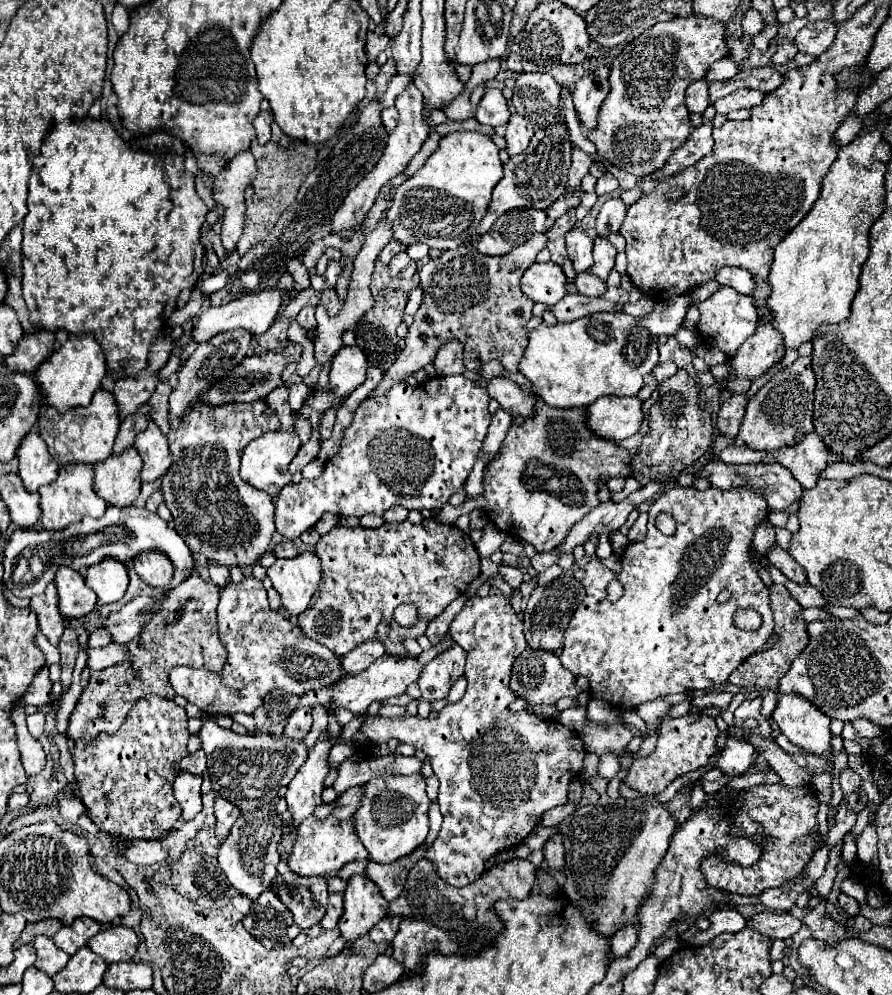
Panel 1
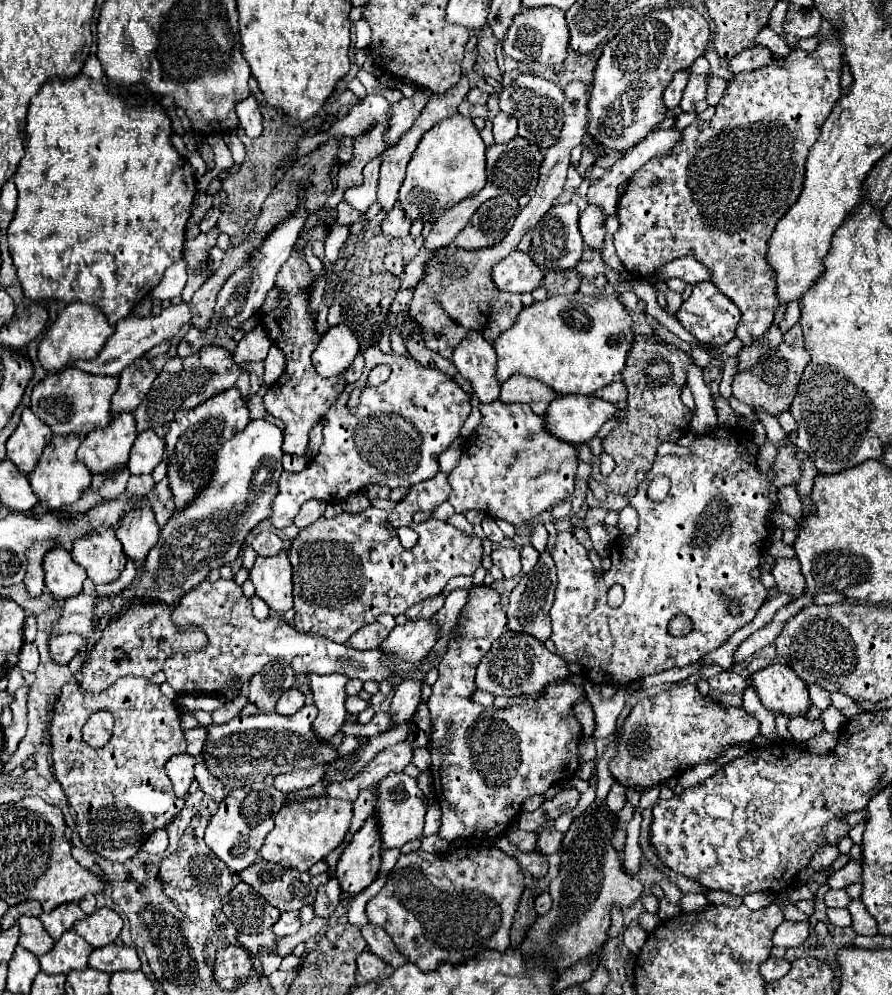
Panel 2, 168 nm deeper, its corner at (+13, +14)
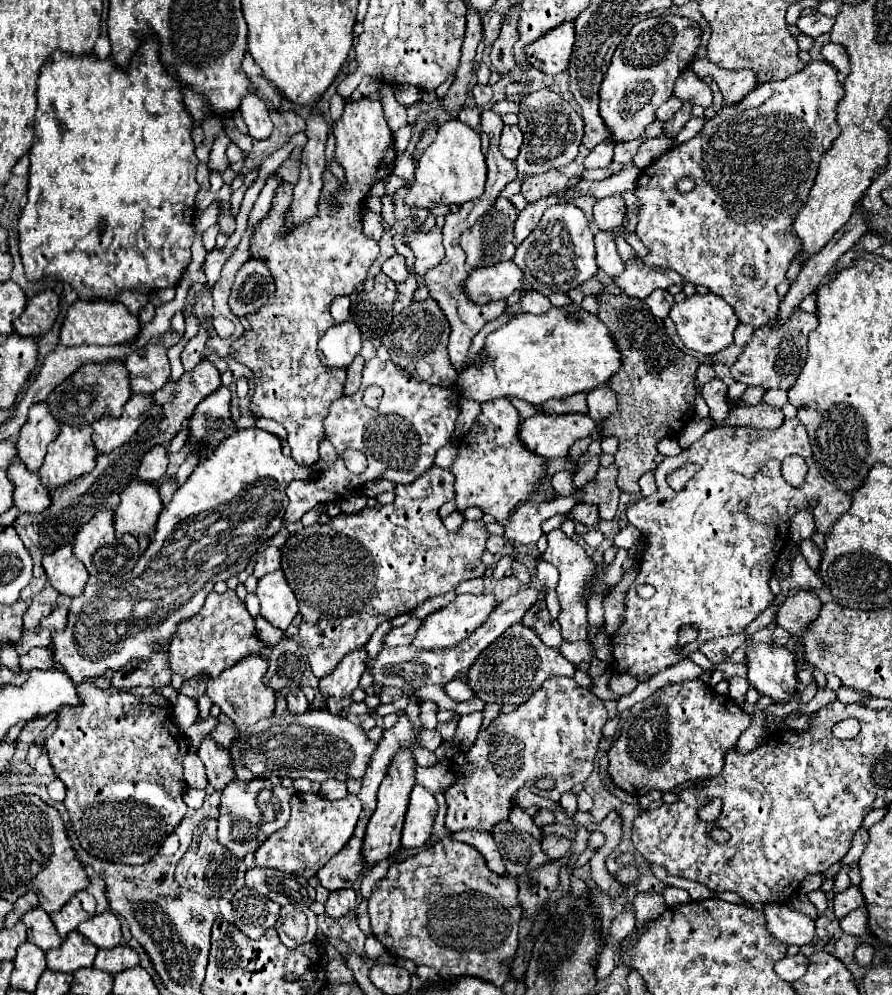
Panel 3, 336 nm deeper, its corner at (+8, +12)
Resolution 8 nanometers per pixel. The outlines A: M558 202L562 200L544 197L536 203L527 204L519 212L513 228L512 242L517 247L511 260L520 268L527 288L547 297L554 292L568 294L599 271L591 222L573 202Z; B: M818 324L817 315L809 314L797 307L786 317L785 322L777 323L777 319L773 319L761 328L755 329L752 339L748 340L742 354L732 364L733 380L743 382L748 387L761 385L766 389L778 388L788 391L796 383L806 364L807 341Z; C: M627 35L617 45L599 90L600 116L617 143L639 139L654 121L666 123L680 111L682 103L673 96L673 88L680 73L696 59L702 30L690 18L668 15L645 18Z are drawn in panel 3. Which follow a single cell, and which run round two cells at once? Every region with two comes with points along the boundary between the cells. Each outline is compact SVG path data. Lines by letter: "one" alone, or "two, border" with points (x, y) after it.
A: two, border (557, 204), (553, 203), (543, 212), (538, 223), (518, 246)
B: one
C: two, border (672, 94), (655, 110), (656, 120)

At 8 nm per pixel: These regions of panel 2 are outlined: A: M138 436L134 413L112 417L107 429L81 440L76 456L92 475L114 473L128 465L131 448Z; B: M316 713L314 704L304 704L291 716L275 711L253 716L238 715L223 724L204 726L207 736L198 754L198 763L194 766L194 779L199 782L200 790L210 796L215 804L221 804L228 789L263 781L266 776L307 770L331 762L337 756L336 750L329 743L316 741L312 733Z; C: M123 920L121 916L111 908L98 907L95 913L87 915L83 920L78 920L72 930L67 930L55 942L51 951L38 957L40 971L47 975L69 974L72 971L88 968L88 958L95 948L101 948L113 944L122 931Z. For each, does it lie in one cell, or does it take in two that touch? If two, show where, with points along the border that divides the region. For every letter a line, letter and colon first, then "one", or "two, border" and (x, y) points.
A: one
B: two, border (198, 761), (212, 774), (227, 789)
C: two, border (72, 929), (83, 938), (93, 949)

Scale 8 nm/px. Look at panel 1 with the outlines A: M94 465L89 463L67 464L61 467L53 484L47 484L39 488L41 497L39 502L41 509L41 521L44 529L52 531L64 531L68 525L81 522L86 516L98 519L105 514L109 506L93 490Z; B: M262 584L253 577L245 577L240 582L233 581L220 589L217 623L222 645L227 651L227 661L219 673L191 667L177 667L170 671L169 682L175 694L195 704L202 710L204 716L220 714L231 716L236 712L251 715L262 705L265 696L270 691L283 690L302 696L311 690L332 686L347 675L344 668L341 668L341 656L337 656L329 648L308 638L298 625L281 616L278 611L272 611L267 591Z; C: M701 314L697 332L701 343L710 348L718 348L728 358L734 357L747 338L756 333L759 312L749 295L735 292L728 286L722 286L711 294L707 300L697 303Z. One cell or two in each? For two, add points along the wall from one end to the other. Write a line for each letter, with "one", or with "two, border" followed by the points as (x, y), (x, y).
A: one
B: one
C: one

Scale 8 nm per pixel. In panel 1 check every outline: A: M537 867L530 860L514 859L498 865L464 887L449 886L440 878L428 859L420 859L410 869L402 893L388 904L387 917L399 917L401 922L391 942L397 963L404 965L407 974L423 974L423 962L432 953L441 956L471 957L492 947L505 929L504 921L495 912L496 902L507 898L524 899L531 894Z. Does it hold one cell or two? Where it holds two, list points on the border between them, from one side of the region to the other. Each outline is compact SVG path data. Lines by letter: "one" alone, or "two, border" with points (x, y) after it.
A: one

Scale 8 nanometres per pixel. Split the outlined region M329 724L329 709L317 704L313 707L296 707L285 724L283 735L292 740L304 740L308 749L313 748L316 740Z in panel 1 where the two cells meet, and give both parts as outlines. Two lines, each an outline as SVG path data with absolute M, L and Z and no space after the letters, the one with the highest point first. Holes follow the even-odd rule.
M317 704L312 707L313 724L310 733L304 737L308 749L313 748L316 740L323 734L329 724L329 709Z
M296 707L285 724L283 735L292 740L303 740L313 724L312 707Z

